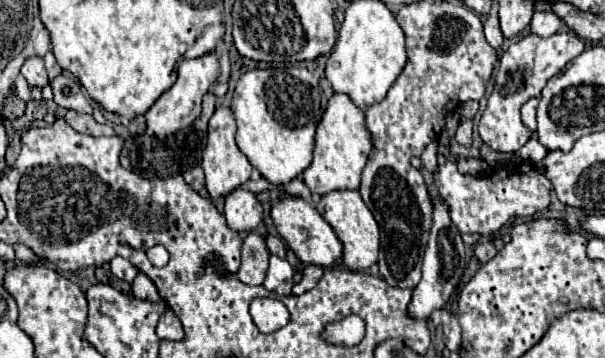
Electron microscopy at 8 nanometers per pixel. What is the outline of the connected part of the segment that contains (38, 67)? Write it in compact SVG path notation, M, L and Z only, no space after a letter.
M40 56L26 58L26 62L22 64L22 74L30 86L40 86L40 88L46 86L46 68Z

